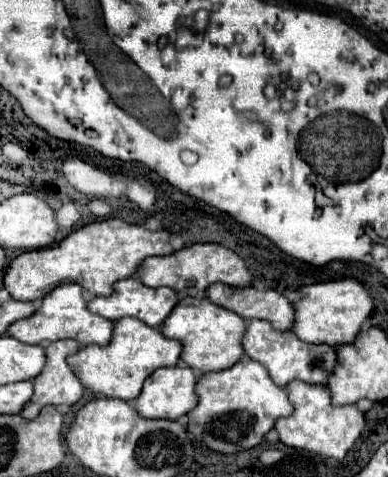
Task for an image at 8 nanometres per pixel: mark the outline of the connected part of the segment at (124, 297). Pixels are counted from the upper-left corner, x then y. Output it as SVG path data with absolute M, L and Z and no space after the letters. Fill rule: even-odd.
M127 277L115 283L115 291L109 297L95 297L89 301L89 309L93 313L101 313L107 319L121 319L121 317L137 317L143 323L151 325L151 327L161 327L163 321L169 317L169 313L175 309L175 305L179 303L179 295L169 289L169 287L157 287L151 289L147 285L143 285L139 279L135 277Z

